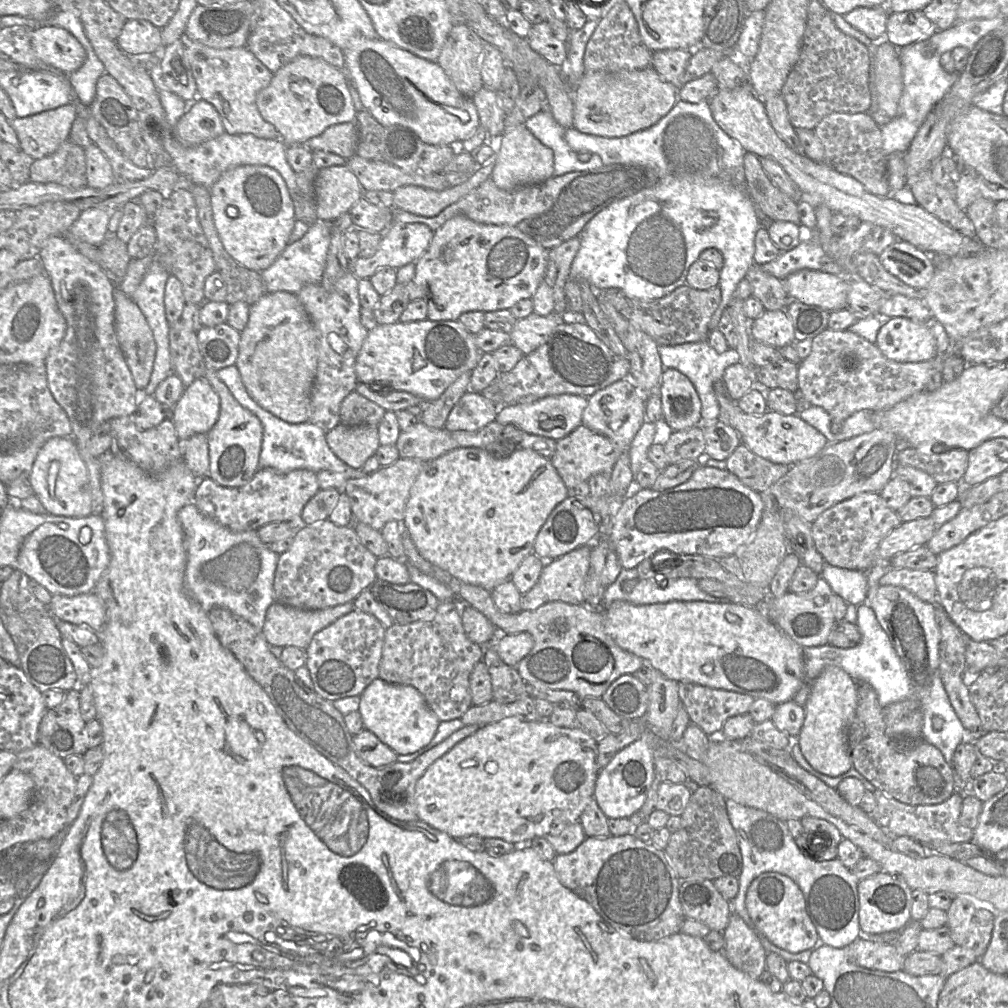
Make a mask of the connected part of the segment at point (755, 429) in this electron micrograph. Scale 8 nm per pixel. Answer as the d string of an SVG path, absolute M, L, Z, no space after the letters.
M723 380L714 384L714 391L719 405L719 420L734 428L744 444L754 454L777 464L792 466L820 452L829 443L814 427L806 423L799 415L784 415L767 410L761 415L744 413L726 392Z

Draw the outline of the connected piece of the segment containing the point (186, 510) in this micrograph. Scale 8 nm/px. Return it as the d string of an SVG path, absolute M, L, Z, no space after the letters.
M194 503L181 508L178 519L185 536L187 562L184 574L184 587L188 595L206 612L214 607L224 607L233 614L242 617L262 632L265 616L269 606L275 601L274 577L279 554L264 544L257 530L235 532L221 525L212 518L203 515Z

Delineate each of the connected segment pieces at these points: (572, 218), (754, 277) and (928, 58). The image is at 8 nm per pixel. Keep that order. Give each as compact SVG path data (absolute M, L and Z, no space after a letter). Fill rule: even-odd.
M602 165L594 170L570 172L553 176L539 184L522 186L511 191L499 189L491 178L488 178L434 217L417 216L393 209L393 223L421 223L435 232L447 220L463 215L480 224L517 228L549 251L571 238L578 237L585 225L614 201L650 188L657 181L658 177L653 169L625 165Z
M757 264L747 271L745 278L751 285L752 296L761 302L764 310L786 309L790 298L783 281L761 270Z
M1006 18L972 19L957 21L950 28L937 30L929 39L907 46L897 47L902 66L903 91L899 100L899 114L917 127L924 122L934 106L945 96L956 82L959 73L947 72L940 64L944 52L951 52L956 47L964 47L971 52L978 41L991 31L999 28Z

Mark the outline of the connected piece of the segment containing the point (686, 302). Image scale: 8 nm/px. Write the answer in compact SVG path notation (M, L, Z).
M686 284L652 301L629 297L617 288L609 288L602 293L630 325L649 335L658 346L708 341L709 323L721 302L721 291L718 286L708 290L697 290Z

